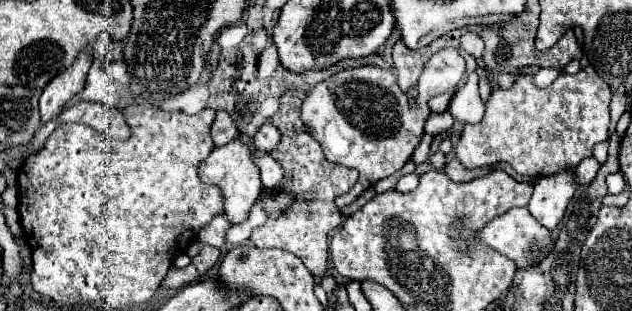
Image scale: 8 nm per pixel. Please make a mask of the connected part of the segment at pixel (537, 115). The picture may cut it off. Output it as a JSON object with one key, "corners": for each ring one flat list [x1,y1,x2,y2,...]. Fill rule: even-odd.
{"corners":[[591,65,575,75,559,75,547,89,537,89,533,77,521,77,511,89,493,91,483,121,465,125,455,153,469,169,505,161,519,175,547,177,559,173,591,157,595,143,607,141,609,101,611,89]]}

